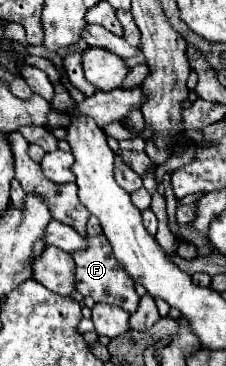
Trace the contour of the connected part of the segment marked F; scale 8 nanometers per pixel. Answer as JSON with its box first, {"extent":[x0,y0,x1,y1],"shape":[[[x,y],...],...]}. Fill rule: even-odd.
{"extent":[72,236,140,314],"shape":[[[88,236],[88,248],[82,252],[72,252],[76,270],[74,270],[74,284],[82,296],[92,296],[94,302],[114,304],[124,308],[126,312],[134,314],[140,302],[140,296],[134,290],[134,280],[120,268],[120,262],[112,256],[112,246],[104,236]]]}

